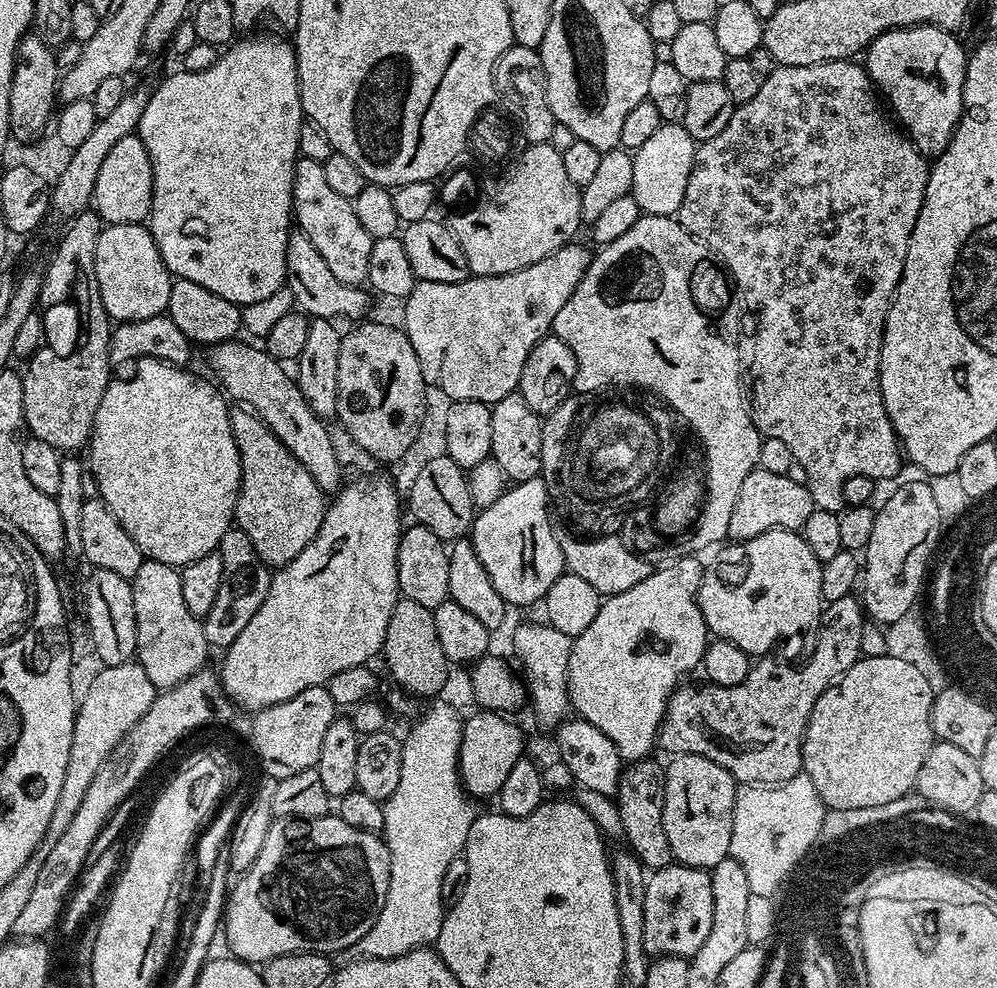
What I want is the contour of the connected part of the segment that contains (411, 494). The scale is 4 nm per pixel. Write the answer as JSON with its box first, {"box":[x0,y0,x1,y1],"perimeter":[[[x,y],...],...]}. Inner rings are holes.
{"box":[406,455,474,542],"perimeter":[[[448,455],[435,458],[419,472],[414,486],[406,493],[406,508],[412,511],[412,520],[438,534],[445,542],[469,535],[474,519],[474,505],[465,469],[460,468]]]}

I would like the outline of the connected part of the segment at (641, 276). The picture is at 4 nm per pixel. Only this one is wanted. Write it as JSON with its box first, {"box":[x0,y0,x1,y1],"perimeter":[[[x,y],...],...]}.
{"box":[552,214,762,550],"perimeter":[[[642,214],[638,218],[638,222],[634,222],[634,226],[630,226],[630,230],[626,230],[626,234],[622,234],[622,238],[618,238],[618,242],[603,245],[593,255],[592,261],[588,264],[588,269],[584,271],[574,290],[574,294],[568,299],[566,306],[562,306],[562,310],[558,310],[558,318],[554,318],[552,323],[552,332],[562,342],[566,342],[566,346],[570,346],[576,359],[576,376],[572,380],[572,388],[576,392],[597,391],[601,384],[608,384],[608,381],[636,381],[636,383],[648,384],[648,388],[653,390],[654,394],[658,394],[692,432],[693,430],[696,431],[697,437],[695,436],[695,439],[698,441],[699,447],[708,445],[709,463],[712,468],[712,500],[704,500],[702,503],[704,520],[700,523],[700,532],[696,532],[694,542],[697,550],[712,547],[715,549],[728,540],[730,513],[734,510],[734,502],[738,502],[738,490],[742,486],[746,474],[750,474],[759,462],[759,446],[762,437],[752,420],[749,405],[746,403],[746,388],[742,383],[742,356],[740,360],[741,305],[739,303],[736,305],[732,301],[732,296],[734,297],[734,285],[723,262],[704,243],[691,236],[680,225],[679,219],[670,216]]]}

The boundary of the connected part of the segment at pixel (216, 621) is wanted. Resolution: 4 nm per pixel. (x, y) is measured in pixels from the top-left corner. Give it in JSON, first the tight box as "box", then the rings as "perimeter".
{"box":[202,526,272,650],"perimeter":[[[233,526],[226,534],[222,534],[218,551],[222,558],[222,586],[218,590],[218,598],[214,601],[210,614],[202,618],[202,623],[206,642],[213,649],[227,650],[234,642],[234,638],[242,634],[250,618],[258,614],[258,606],[262,606],[270,590],[272,572],[268,565],[262,562],[262,558],[258,558],[254,550],[254,542],[250,542],[250,538],[246,538],[244,531],[238,527]]]}

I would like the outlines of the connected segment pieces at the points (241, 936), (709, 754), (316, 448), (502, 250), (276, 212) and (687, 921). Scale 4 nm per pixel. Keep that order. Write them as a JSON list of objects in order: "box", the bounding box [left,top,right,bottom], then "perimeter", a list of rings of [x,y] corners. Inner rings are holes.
[{"box":[222,814,390,966],"perimeter":[[[339,814],[313,820],[276,818],[266,834],[266,842],[262,842],[262,850],[258,850],[258,858],[237,880],[234,890],[227,895],[222,921],[222,936],[228,939],[232,951],[229,953],[235,959],[260,966],[295,952],[333,954],[351,944],[359,945],[366,930],[374,926],[390,886],[390,854],[383,835],[350,826]]]},{"box":[659,595,866,784],"perimeter":[[[855,595],[831,601],[820,617],[818,635],[811,649],[812,657],[810,652],[799,665],[800,672],[788,672],[787,663],[775,664],[772,658],[760,658],[738,686],[723,688],[705,683],[700,689],[677,688],[668,700],[668,709],[660,724],[659,747],[664,747],[668,754],[698,754],[702,758],[710,758],[710,762],[718,762],[718,766],[725,768],[740,784],[781,784],[801,775],[800,747],[804,744],[804,731],[814,710],[814,702],[818,702],[820,695],[860,659],[865,631],[866,613]]]},{"box":[207,338,346,494],"perimeter":[[[240,338],[222,341],[207,349],[208,364],[212,367],[211,375],[215,383],[237,405],[255,412],[256,417],[270,429],[276,437],[310,470],[310,478],[318,482],[320,491],[335,494],[340,491],[346,476],[345,469],[338,464],[334,454],[334,442],[329,432],[329,425],[316,415],[306,402],[299,384],[290,375],[281,361],[271,357],[263,347],[255,348],[252,344],[243,344]]]},{"box":[439,142,582,276],"perimeter":[[[552,142],[528,144],[525,152],[513,162],[512,169],[501,180],[491,180],[488,176],[479,176],[476,172],[467,172],[466,169],[457,167],[443,181],[445,184],[439,185],[439,199],[448,203],[447,225],[461,244],[471,275],[501,276],[514,270],[522,270],[526,266],[534,266],[534,262],[542,262],[542,258],[552,256],[554,250],[577,239],[576,231],[582,227],[581,189],[574,186],[574,182],[566,174],[562,151],[554,145]]]},{"box":[138,96,306,306],"perimeter":[[[149,96],[143,104],[138,135],[146,146],[146,154],[150,154],[154,174],[152,215],[148,217],[146,227],[151,232],[168,271],[177,280],[189,279],[190,282],[206,287],[211,293],[226,298],[227,302],[239,306],[262,302],[262,298],[274,294],[274,290],[285,287],[286,242],[289,232],[294,228],[292,183],[296,162],[300,156],[300,131],[306,122],[302,106],[292,108],[292,112],[160,112],[160,104],[156,104],[156,100]]]},{"box":[643,863,714,958],"perimeter":[[[670,863],[665,868],[657,868],[651,873],[645,882],[645,909],[643,911],[643,933],[644,949],[653,957],[661,956],[683,956],[691,958],[698,950],[702,950],[702,942],[706,942],[706,938],[710,935],[710,926],[714,922],[714,890],[712,889],[712,874],[711,871],[702,868],[691,868],[685,864]]]}]

